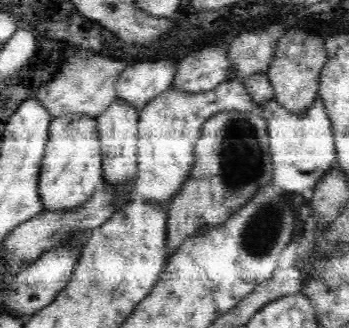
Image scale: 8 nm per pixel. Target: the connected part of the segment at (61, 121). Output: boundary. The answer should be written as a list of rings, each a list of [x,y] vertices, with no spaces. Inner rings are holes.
[[[68,112],[56,116],[48,133],[48,143],[40,167],[39,194],[44,211],[55,212],[77,208],[89,200],[96,188],[105,183],[103,159],[100,154],[98,119],[87,113]]]

